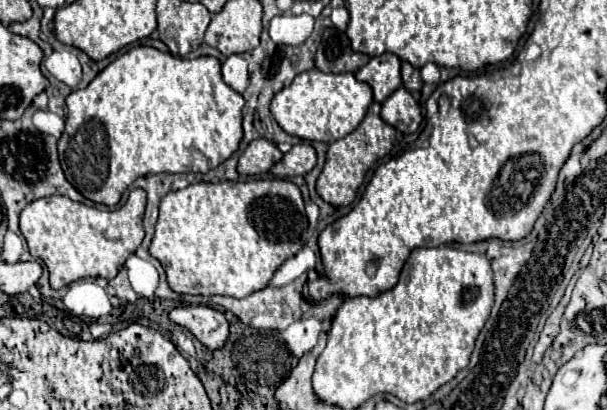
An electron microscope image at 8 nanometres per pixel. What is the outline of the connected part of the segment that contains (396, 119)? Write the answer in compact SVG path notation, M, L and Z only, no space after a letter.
M399 87L381 109L381 117L401 133L413 133L421 125L421 109L405 87Z

